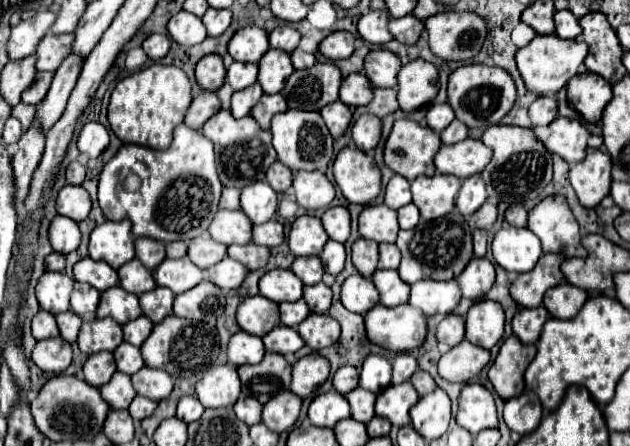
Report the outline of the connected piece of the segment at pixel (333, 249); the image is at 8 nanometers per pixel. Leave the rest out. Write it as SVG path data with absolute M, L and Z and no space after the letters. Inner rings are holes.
M333 239L327 241L323 253L321 253L321 261L323 261L323 267L325 267L325 273L329 275L339 275L343 271L343 265L345 265L345 247Z

